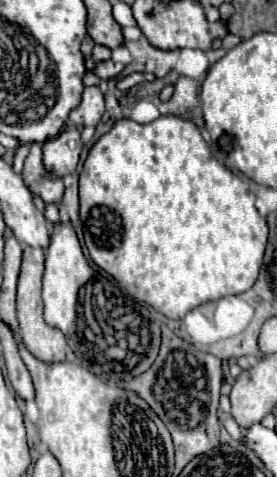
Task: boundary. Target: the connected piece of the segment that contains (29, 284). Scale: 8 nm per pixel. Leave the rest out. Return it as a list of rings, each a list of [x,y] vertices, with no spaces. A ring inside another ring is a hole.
[[[24,247],[22,257],[22,271],[18,279],[18,329],[24,347],[44,363],[60,363],[66,359],[66,339],[62,331],[48,327],[42,317],[42,275],[44,275],[44,251],[38,247]]]

